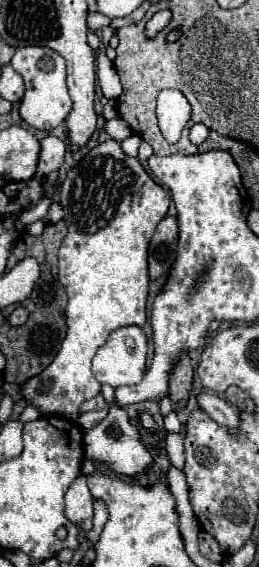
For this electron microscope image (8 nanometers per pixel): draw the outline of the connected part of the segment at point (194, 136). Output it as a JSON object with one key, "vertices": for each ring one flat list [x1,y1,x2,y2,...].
{"vertices":[[194,124,192,128,190,128,190,142,192,144,196,144,196,146,200,146,206,138,208,138,208,128,204,126,204,124]]}

